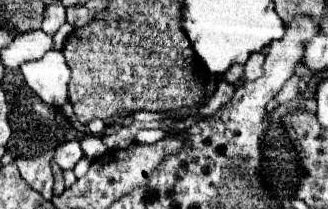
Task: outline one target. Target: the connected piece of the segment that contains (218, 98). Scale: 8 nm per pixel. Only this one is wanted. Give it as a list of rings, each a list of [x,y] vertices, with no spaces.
[[[221,83],[221,85],[217,85],[217,91],[209,97],[209,101],[199,109],[199,117],[211,117],[223,103],[227,103],[231,97],[233,97],[233,91],[235,91],[235,87],[233,85],[229,85],[229,83]]]

